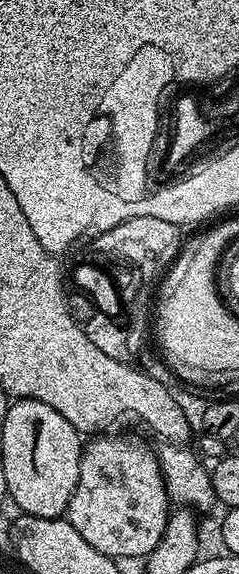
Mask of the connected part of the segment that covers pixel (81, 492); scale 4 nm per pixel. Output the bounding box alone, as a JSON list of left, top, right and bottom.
[66,435,169,558]

